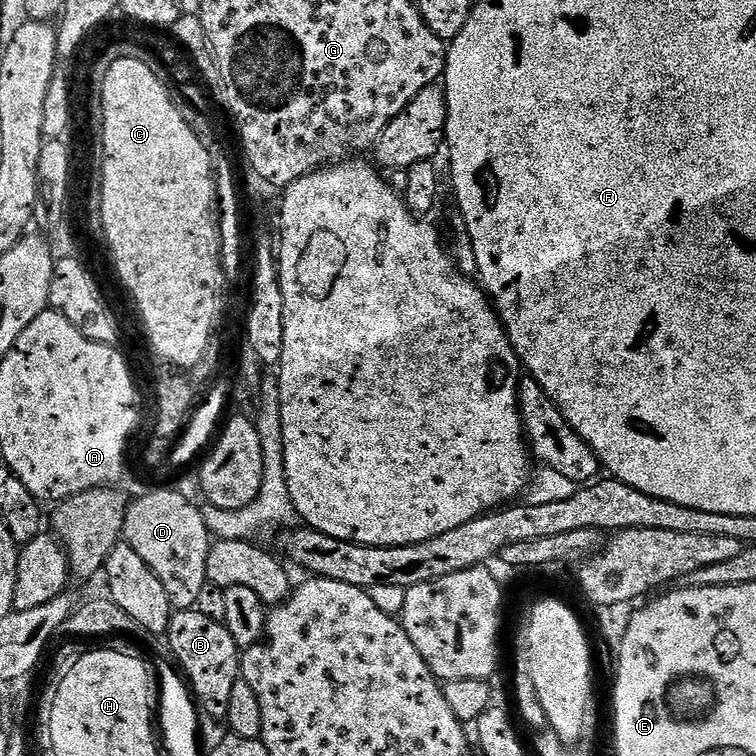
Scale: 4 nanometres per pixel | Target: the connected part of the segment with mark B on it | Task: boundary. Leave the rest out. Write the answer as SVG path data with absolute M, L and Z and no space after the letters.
M176 610L173 611L172 621L166 633L167 640L168 648L172 651L171 659L186 677L199 711L205 717L206 715L227 717L234 682L242 679L240 674L242 649L236 645L234 638L230 638L230 630L226 630L223 622L206 618L206 614L201 612Z

